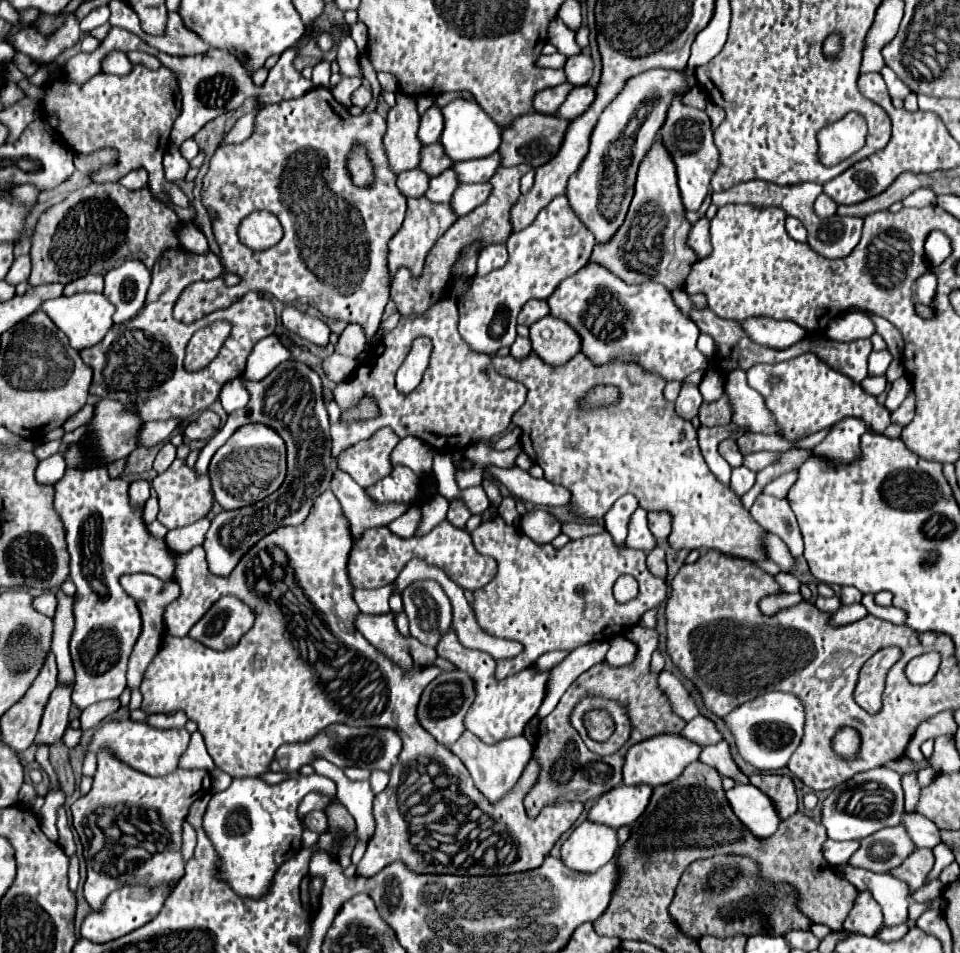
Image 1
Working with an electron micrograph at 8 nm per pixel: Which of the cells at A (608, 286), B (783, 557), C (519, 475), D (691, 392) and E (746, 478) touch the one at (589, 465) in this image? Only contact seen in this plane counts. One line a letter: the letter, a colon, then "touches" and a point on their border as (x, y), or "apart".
A: touches (625, 360)
B: touches (764, 546)
C: touches (560, 485)
D: touches (679, 414)
E: touches (733, 490)

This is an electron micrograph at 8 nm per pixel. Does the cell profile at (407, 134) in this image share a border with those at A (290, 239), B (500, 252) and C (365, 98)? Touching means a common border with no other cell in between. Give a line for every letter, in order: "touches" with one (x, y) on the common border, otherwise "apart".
A: touches (385, 149)
B: apart
C: apart

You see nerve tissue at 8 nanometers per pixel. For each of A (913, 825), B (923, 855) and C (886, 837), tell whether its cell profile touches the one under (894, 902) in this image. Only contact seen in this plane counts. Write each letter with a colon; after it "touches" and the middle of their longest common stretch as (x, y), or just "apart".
A: apart
B: touches (903, 881)
C: touches (869, 869)

